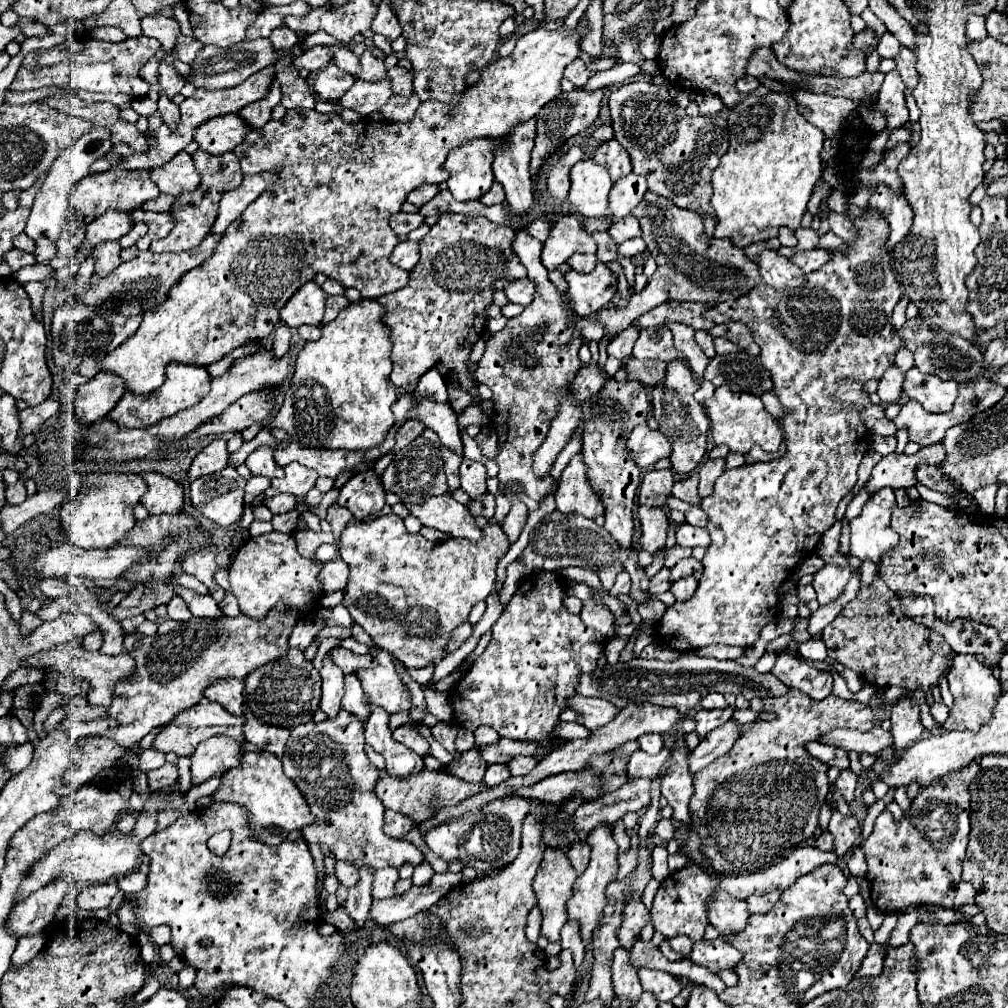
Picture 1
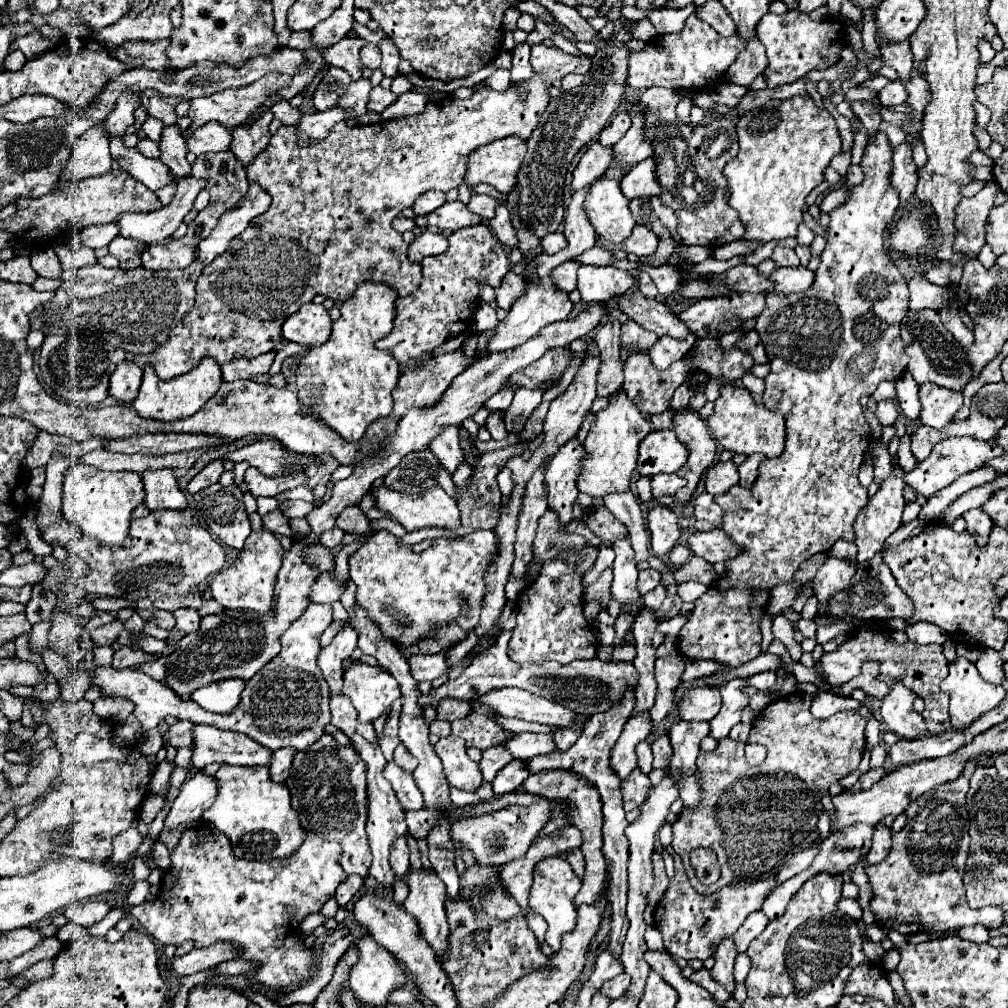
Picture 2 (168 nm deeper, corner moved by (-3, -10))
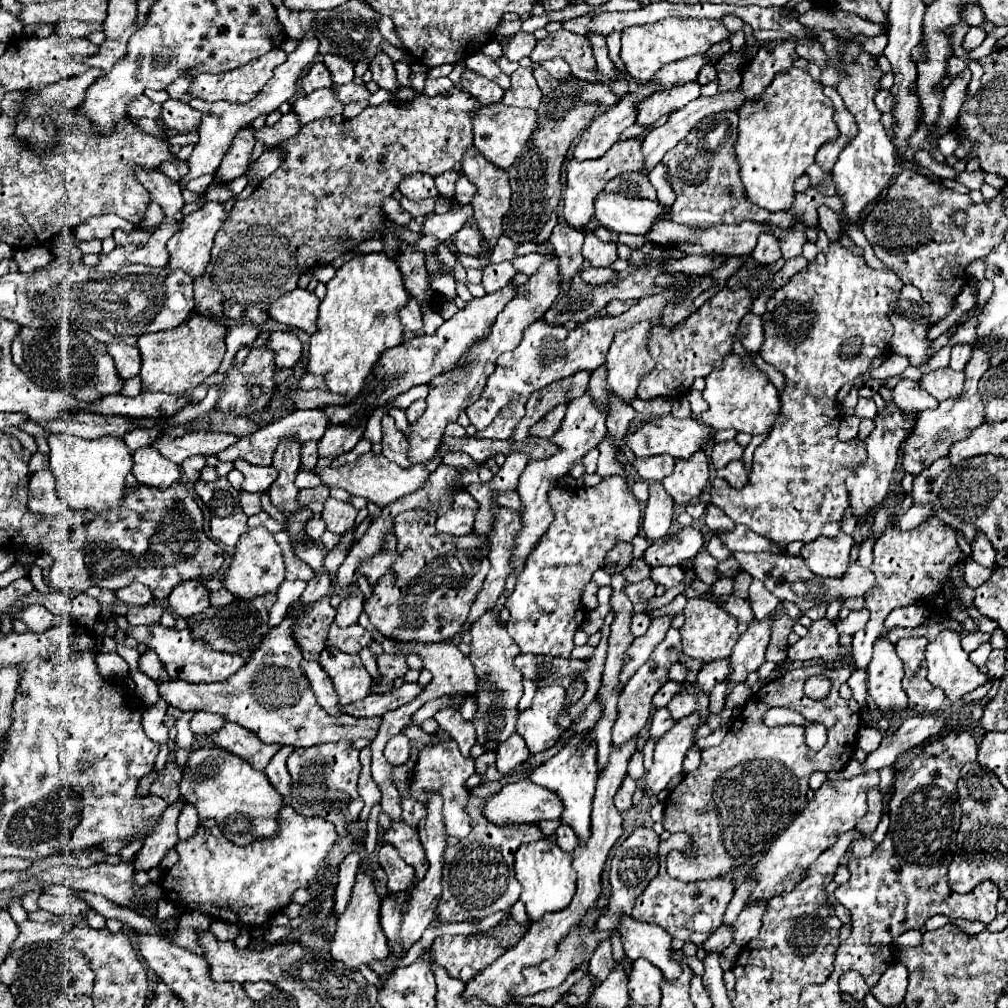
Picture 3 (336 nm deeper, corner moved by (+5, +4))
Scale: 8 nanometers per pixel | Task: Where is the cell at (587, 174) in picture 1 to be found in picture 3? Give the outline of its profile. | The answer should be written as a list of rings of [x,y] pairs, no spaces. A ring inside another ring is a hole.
[[[601,190],[595,198],[595,218],[607,230],[621,234],[645,234],[657,218],[663,218],[659,202],[625,198],[615,192]]]

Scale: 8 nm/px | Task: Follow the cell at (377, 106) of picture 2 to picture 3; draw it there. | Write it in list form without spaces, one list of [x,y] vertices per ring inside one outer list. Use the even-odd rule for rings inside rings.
[[[349,82],[349,84],[343,84],[343,86],[335,86],[335,90],[337,90],[337,98],[343,104],[349,104],[351,100],[369,100],[371,98],[371,92],[365,84]]]

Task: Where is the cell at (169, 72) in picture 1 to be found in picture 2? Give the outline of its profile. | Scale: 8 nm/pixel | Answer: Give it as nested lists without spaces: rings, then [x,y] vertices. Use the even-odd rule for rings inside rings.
[[[155,96],[155,98],[151,98],[151,100],[149,100],[147,114],[149,114],[151,118],[161,120],[165,126],[177,124],[177,120],[179,120],[179,118],[177,118],[177,114],[175,114],[175,108],[173,108],[173,106],[169,106],[169,104],[165,104],[159,96]]]

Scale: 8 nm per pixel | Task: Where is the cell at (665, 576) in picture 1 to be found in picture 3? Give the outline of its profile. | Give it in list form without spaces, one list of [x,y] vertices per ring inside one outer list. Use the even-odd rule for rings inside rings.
[[[647,578],[647,580],[641,580],[641,582],[629,584],[625,588],[625,594],[631,598],[633,604],[647,602],[647,600],[651,600],[655,596],[655,582],[651,582],[651,578]]]

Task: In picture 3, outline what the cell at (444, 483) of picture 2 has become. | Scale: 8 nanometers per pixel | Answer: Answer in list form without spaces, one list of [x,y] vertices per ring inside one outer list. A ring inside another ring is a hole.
[[[393,408],[389,413],[395,420],[395,424],[404,434],[410,432],[410,424],[406,418],[405,411],[398,408]]]

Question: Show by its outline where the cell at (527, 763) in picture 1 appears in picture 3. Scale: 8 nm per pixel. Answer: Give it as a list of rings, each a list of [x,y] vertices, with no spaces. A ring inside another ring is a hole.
[[[577,734],[575,738],[569,740],[569,744],[559,754],[555,754],[551,760],[543,762],[541,766],[533,768],[527,778],[543,788],[549,788],[551,792],[559,796],[565,808],[561,814],[561,820],[567,822],[575,830],[579,842],[587,842],[587,836],[591,836],[589,814],[591,814],[591,800],[595,794],[597,776],[599,772],[597,772],[597,762],[595,762],[595,744],[587,740],[585,734]]]

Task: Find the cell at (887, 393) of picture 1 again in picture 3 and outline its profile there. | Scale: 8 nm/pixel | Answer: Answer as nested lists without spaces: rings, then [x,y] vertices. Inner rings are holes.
[[[859,398],[859,404],[855,408],[855,414],[859,418],[875,418],[877,414],[877,404],[873,398]]]

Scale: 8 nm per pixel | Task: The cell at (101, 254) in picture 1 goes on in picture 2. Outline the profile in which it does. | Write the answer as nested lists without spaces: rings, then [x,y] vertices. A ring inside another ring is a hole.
[[[117,236],[111,244],[109,244],[109,252],[115,256],[115,258],[127,258],[127,260],[121,260],[121,268],[123,270],[129,270],[129,268],[137,268],[141,264],[141,252],[145,250],[147,246],[143,242],[137,242],[137,240],[127,240],[123,236]]]

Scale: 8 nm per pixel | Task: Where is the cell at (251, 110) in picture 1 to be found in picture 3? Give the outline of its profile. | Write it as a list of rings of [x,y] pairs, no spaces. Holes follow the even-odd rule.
[[[245,126],[243,130],[239,130],[239,134],[235,136],[235,142],[227,150],[227,154],[223,156],[223,162],[221,162],[219,170],[217,170],[217,176],[223,182],[231,182],[233,178],[243,176],[243,172],[247,170],[253,146],[255,146],[253,130],[249,126]]]

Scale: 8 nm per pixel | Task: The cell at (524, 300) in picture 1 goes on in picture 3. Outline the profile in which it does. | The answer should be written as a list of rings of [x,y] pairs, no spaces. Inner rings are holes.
[[[501,262],[501,264],[487,264],[483,268],[483,288],[487,290],[487,294],[493,294],[497,290],[501,290],[511,276],[515,276],[515,268],[511,266],[511,262]]]

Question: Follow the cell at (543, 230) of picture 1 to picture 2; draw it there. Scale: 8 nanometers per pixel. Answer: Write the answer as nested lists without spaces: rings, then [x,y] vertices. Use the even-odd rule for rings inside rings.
[[[555,232],[555,234],[547,236],[547,238],[543,238],[541,246],[545,248],[547,254],[557,254],[559,250],[563,250],[567,246],[567,240],[565,240],[565,236],[561,232]]]

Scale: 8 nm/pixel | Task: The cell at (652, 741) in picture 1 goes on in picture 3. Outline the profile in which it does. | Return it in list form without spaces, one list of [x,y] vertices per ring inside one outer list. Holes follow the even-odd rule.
[[[657,708],[657,710],[653,712],[653,718],[651,718],[651,730],[649,730],[651,736],[649,736],[649,738],[657,742],[657,738],[663,738],[663,734],[665,734],[667,730],[671,730],[673,724],[675,724],[675,722],[671,720],[669,712],[667,712],[665,708]]]

